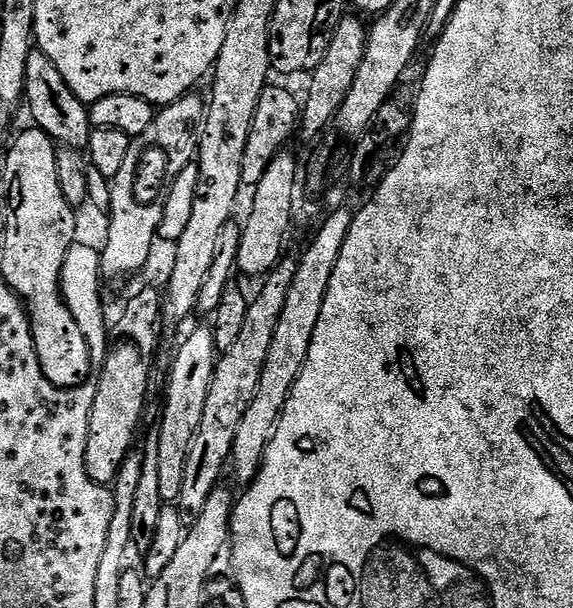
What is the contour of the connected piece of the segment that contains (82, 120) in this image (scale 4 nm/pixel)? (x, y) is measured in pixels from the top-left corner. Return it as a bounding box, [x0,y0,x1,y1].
[24,47,93,150]

